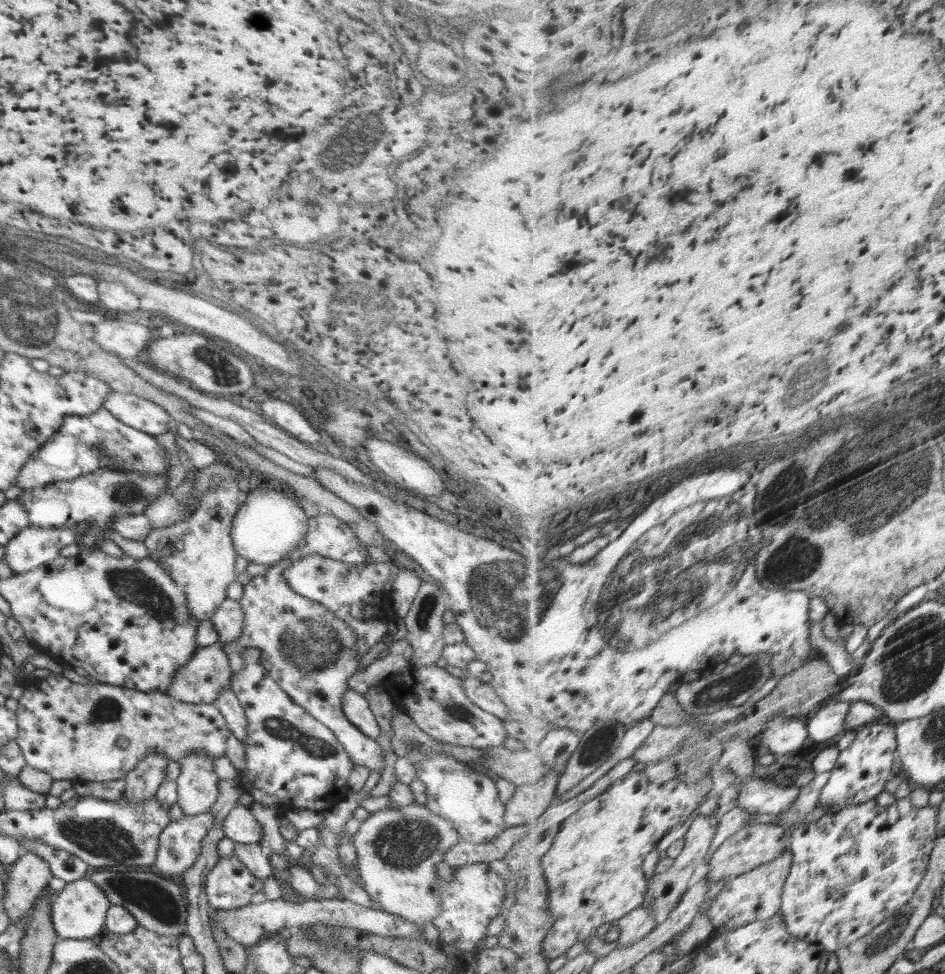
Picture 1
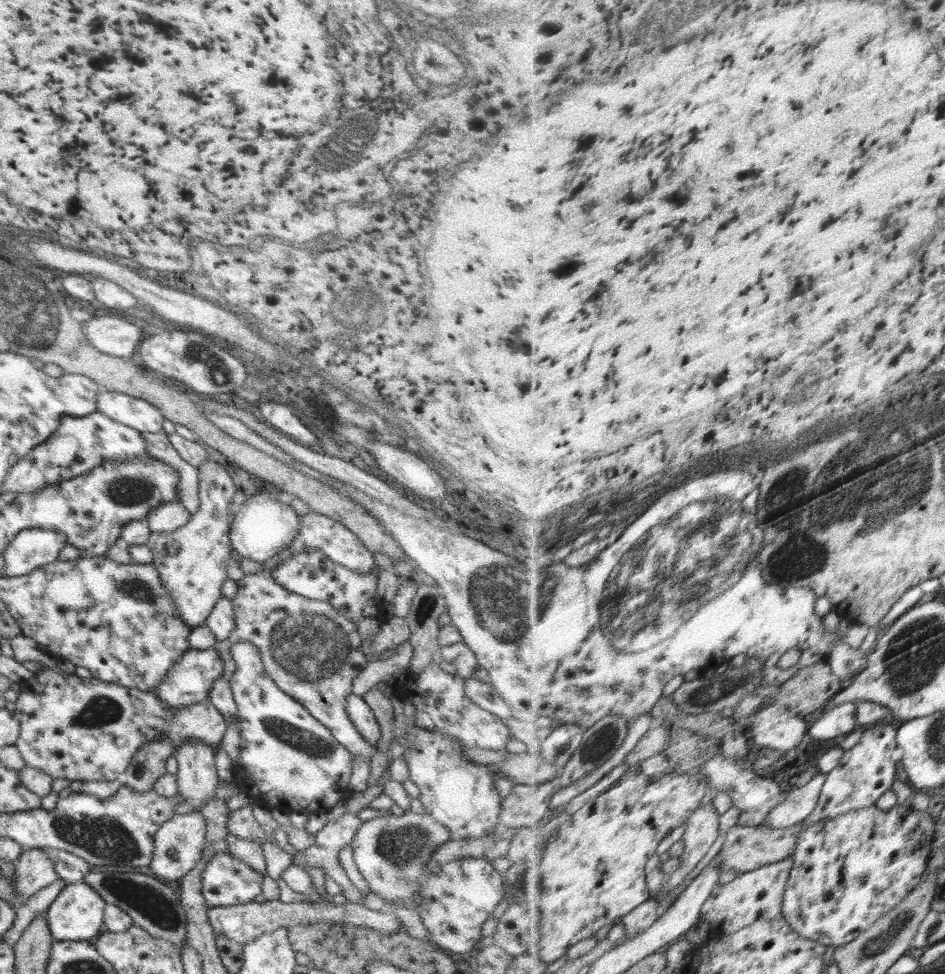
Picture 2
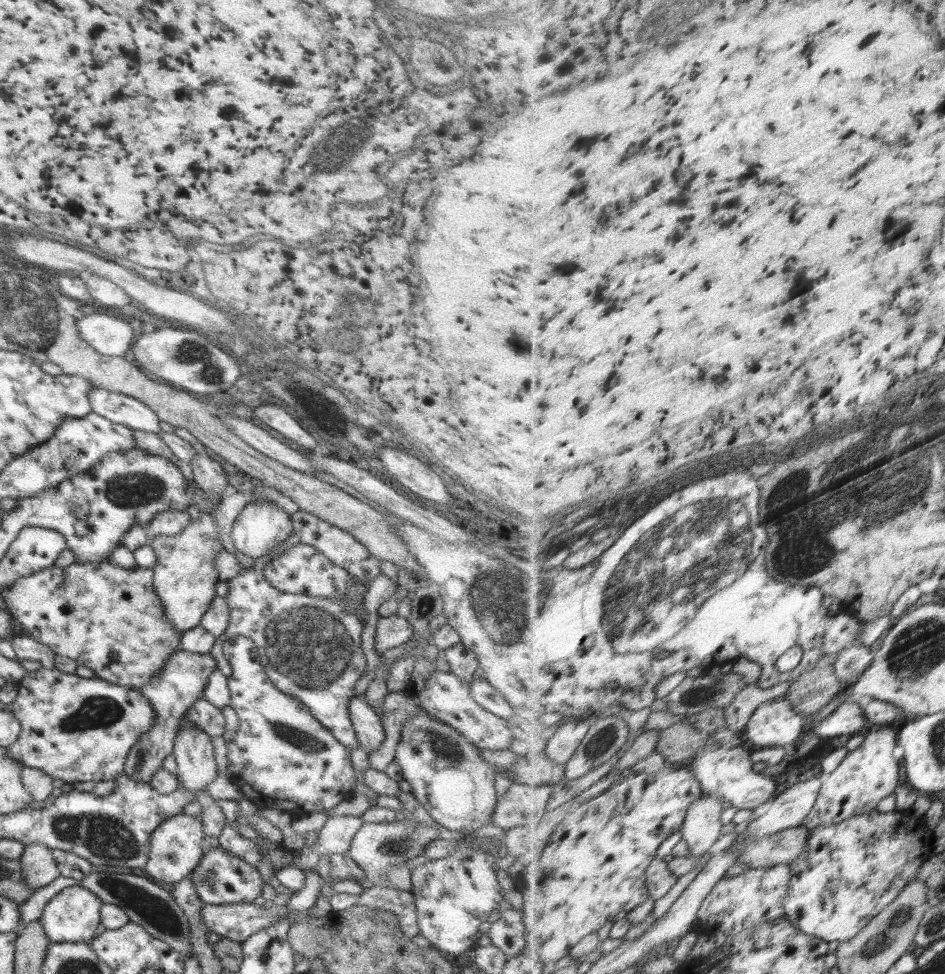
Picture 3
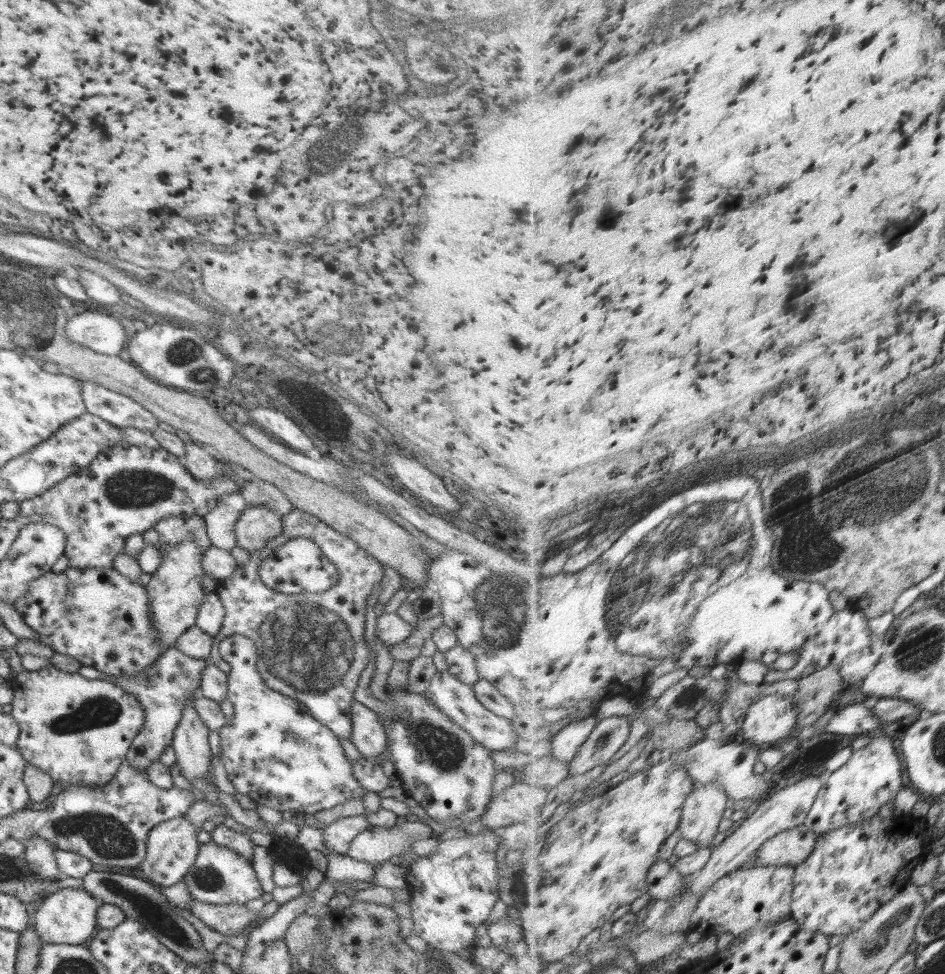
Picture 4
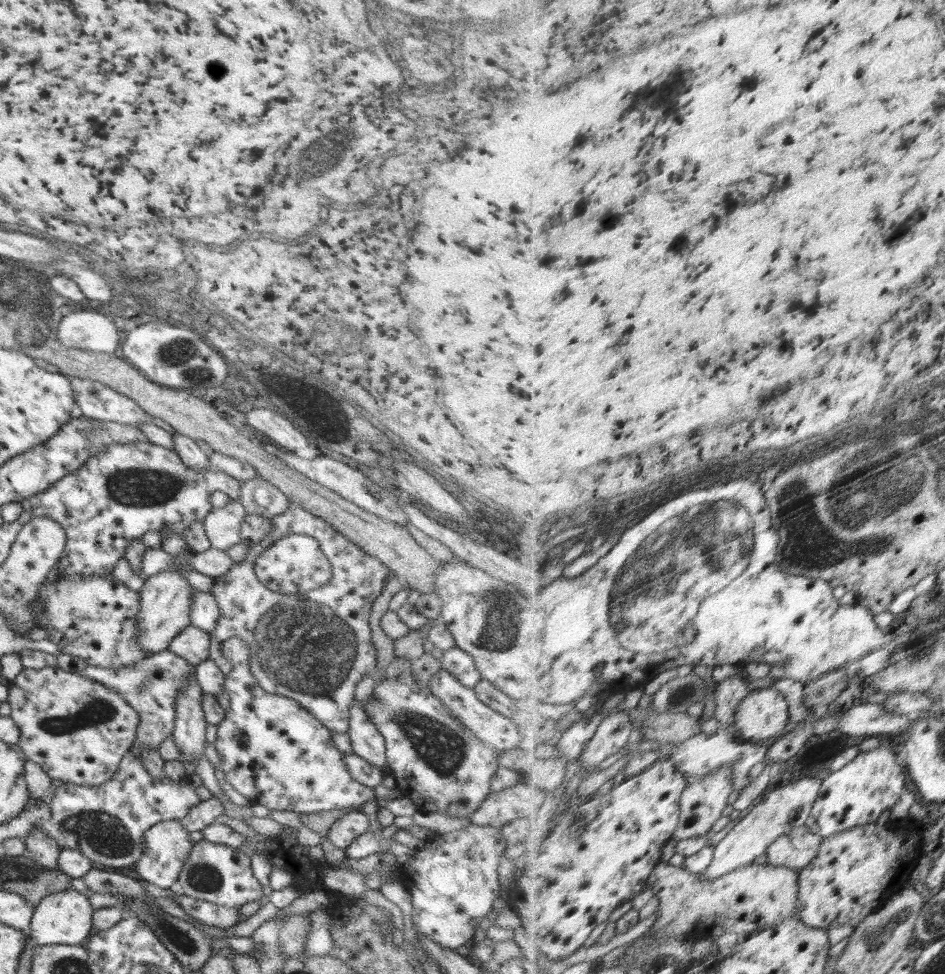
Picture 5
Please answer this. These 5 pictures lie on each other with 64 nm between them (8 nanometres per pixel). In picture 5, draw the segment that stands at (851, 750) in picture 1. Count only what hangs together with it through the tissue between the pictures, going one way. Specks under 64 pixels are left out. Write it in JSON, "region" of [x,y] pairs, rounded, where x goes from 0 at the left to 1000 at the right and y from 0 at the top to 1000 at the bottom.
{"region":[[[935,759],[929,769],[912,772],[901,784],[873,801],[860,837],[853,847],[861,855],[876,859],[929,844],[929,840],[938,832],[945,831],[960,814],[961,797],[956,787],[953,775],[945,772],[941,759]]]}

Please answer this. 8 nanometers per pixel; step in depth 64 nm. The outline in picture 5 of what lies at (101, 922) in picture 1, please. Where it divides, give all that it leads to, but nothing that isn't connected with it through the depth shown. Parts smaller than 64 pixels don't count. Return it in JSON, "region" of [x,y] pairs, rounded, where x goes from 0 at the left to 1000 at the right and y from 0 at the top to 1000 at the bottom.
{"region":[[[72,912],[66,916],[57,916],[41,924],[35,933],[32,946],[32,963],[36,970],[90,970],[91,965],[99,957],[97,935],[93,917],[87,918],[80,913]]]}

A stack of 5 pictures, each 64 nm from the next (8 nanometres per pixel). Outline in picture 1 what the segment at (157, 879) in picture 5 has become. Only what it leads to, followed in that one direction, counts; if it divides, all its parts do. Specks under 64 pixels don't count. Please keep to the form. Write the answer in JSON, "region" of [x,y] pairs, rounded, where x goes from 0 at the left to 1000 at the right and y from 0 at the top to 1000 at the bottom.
{"region":[[[222,834],[180,843],[167,859],[162,892],[176,902],[193,899],[213,879],[214,863],[226,845]]]}

